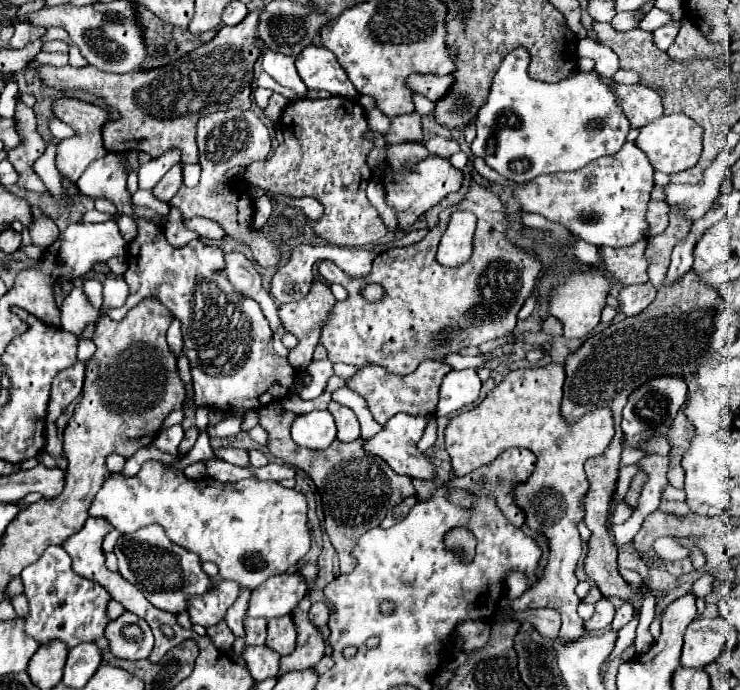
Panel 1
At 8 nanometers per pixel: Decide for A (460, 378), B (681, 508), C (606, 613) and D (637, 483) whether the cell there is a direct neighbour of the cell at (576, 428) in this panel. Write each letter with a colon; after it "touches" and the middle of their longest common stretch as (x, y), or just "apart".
A: touches (461, 409)
B: apart
C: touches (584, 628)
D: apart

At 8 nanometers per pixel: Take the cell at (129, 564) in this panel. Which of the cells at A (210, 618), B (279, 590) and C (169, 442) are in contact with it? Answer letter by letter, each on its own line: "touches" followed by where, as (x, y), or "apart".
A: touches (198, 595)
B: apart
C: apart

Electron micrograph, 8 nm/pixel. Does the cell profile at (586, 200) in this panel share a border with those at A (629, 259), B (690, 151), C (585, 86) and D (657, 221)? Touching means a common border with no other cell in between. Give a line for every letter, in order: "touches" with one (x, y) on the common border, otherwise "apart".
A: touches (622, 246)
B: touches (645, 156)
C: touches (586, 164)
D: touches (646, 218)

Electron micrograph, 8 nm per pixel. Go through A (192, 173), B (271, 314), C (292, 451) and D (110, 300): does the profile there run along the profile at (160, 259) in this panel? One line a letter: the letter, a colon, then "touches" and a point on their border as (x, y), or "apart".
A: apart
B: touches (245, 295)
C: touches (267, 404)
D: touches (126, 296)

